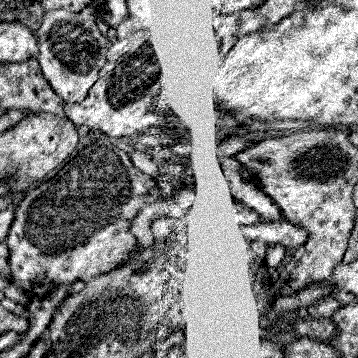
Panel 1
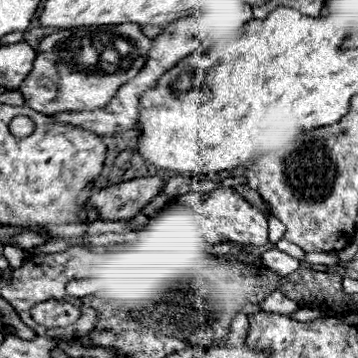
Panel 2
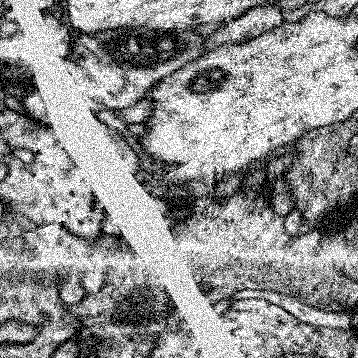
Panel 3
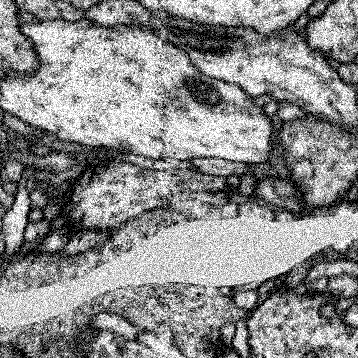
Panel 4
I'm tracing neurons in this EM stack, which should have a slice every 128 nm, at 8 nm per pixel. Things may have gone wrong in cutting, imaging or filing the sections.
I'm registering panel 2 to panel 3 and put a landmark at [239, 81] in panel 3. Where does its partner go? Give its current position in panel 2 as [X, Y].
[199, 102]

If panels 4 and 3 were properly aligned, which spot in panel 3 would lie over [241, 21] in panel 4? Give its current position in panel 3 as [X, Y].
[126, 32]

